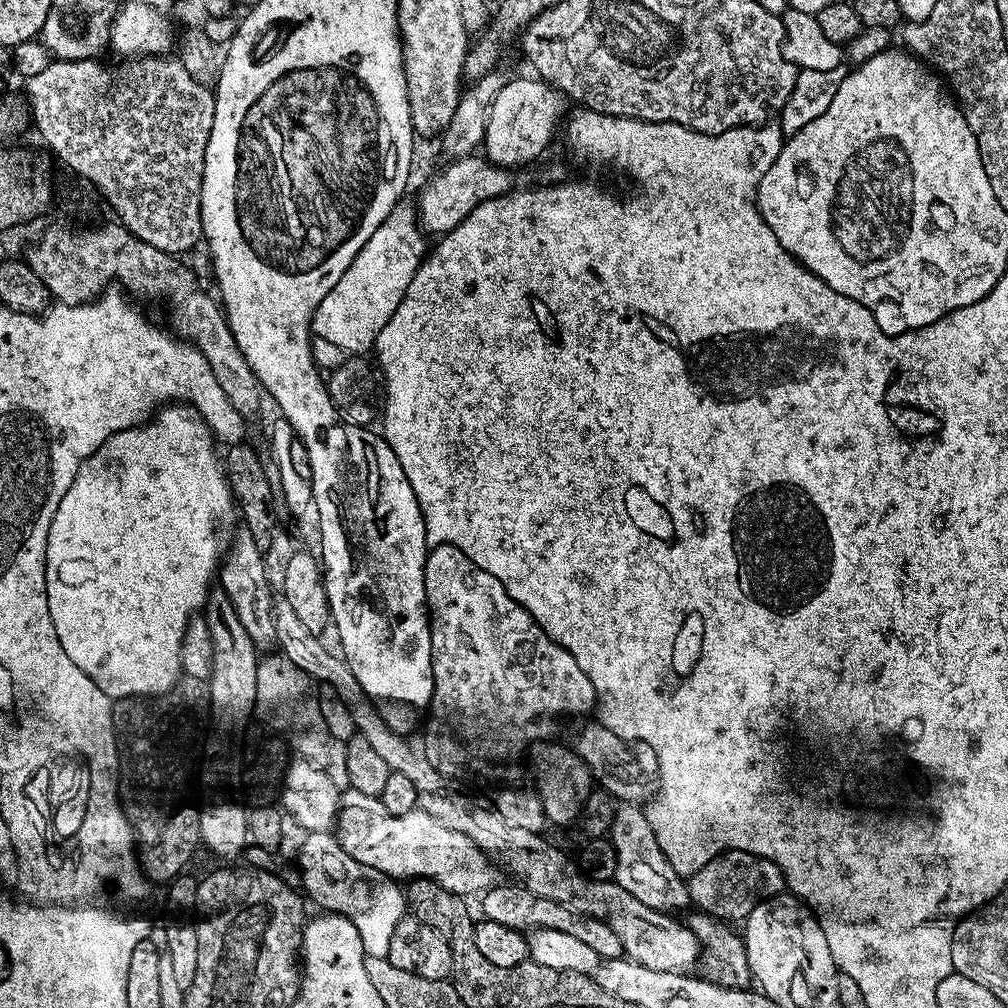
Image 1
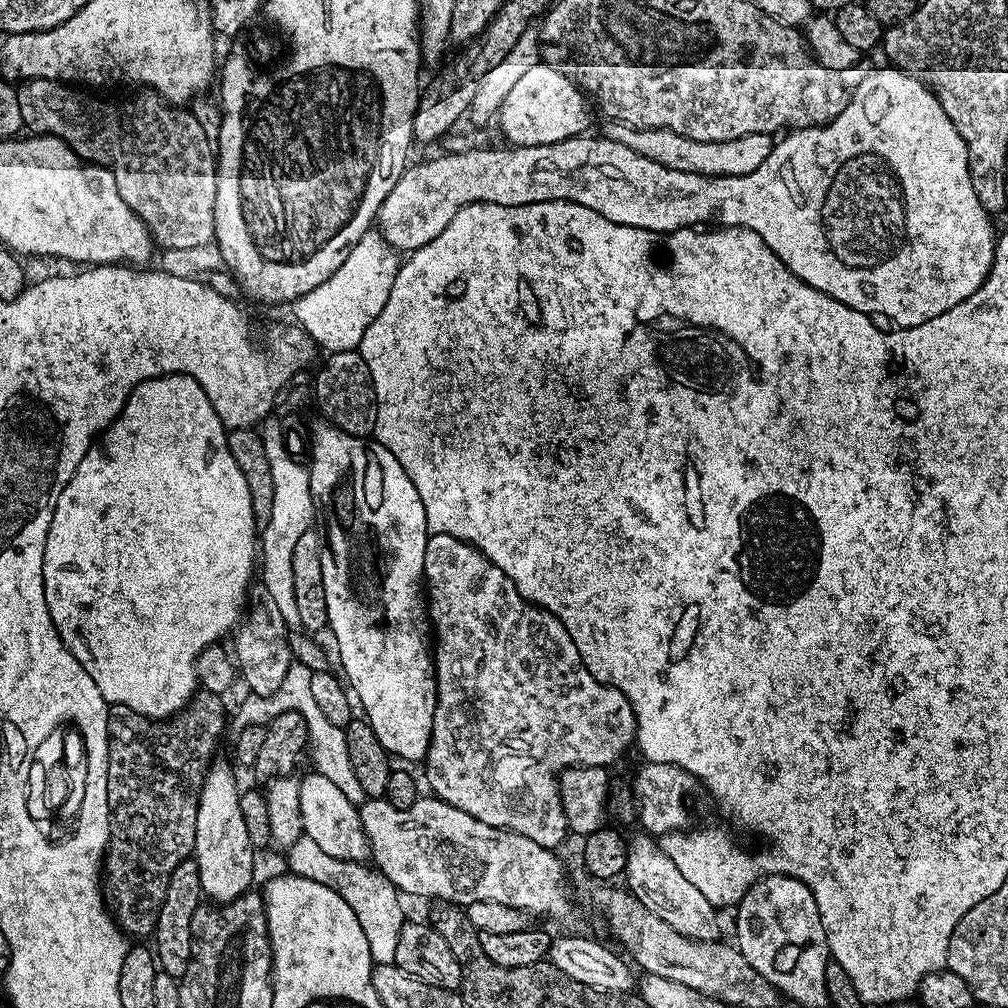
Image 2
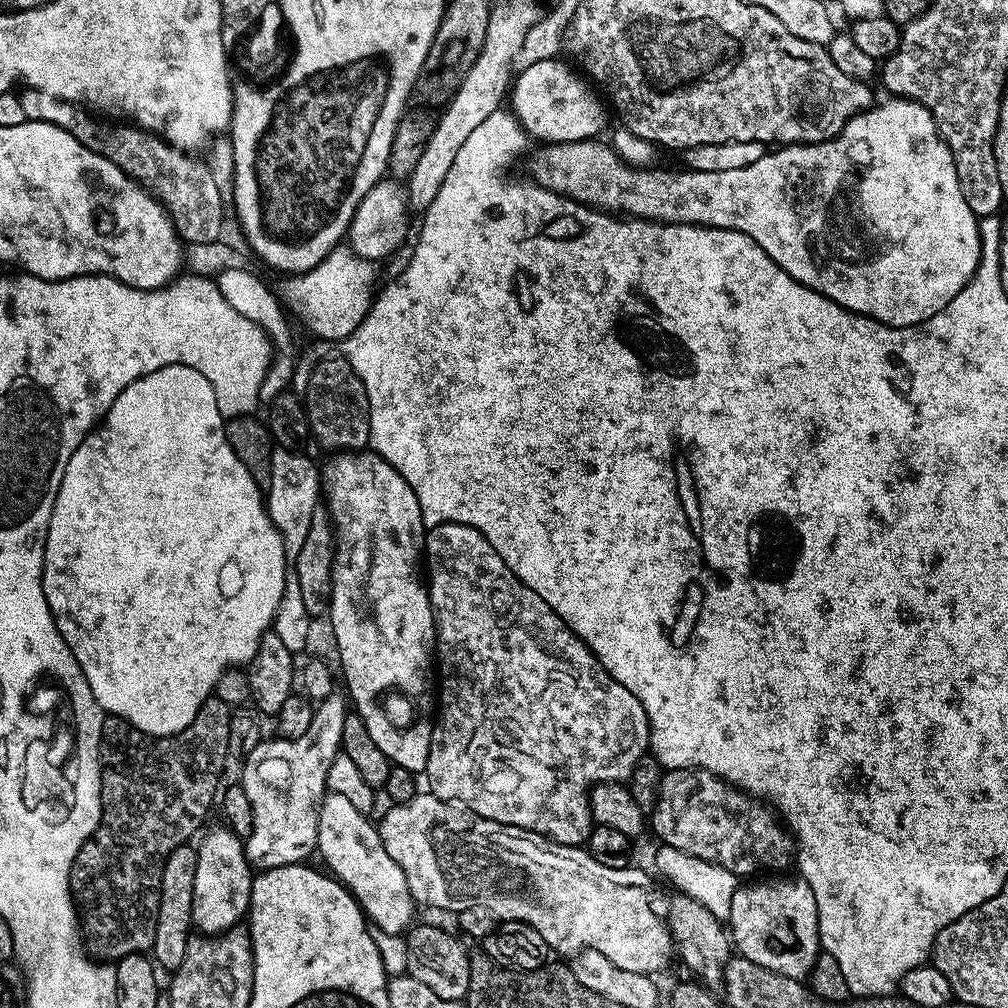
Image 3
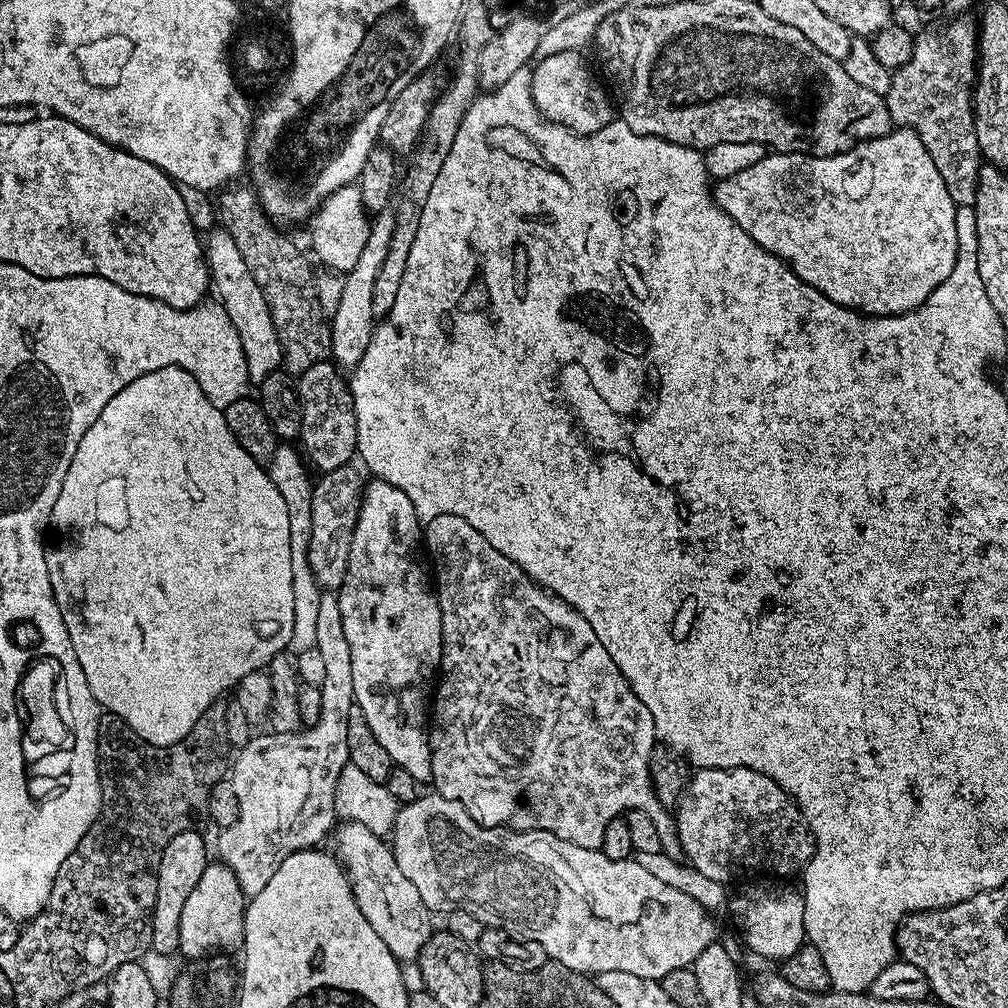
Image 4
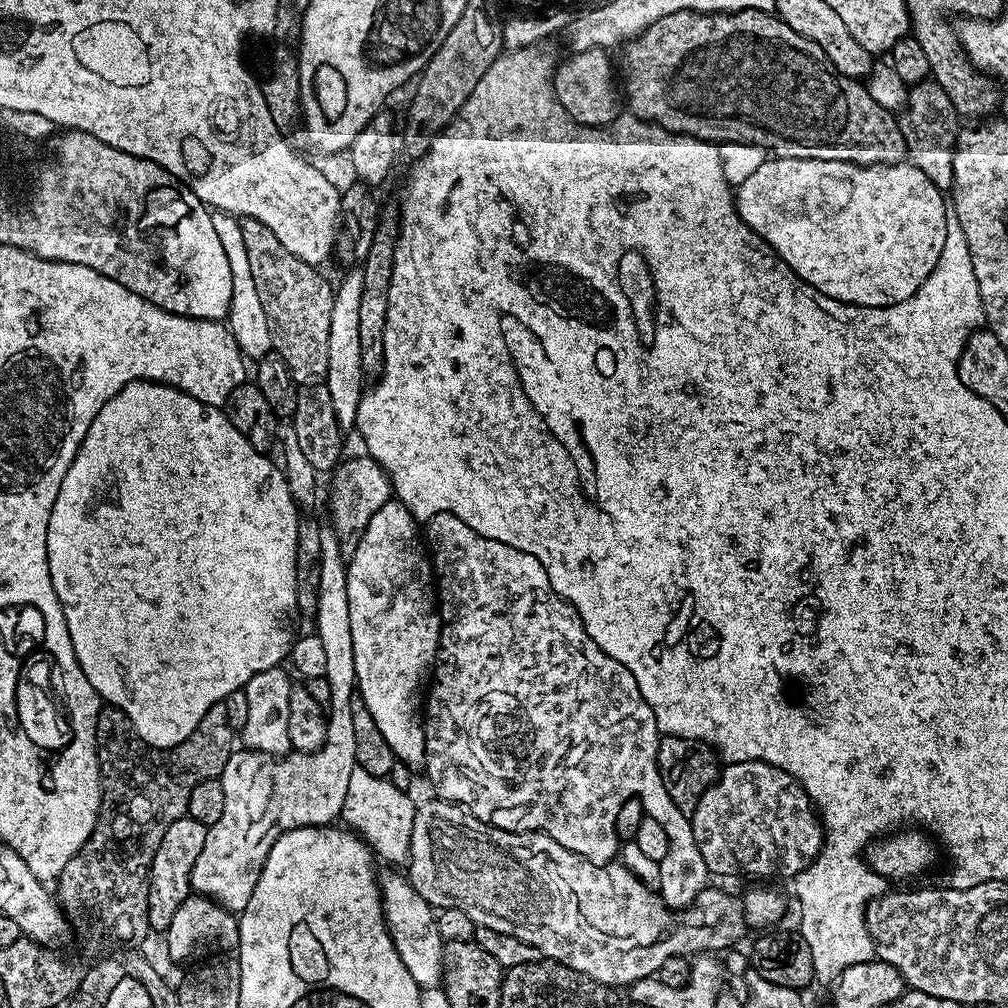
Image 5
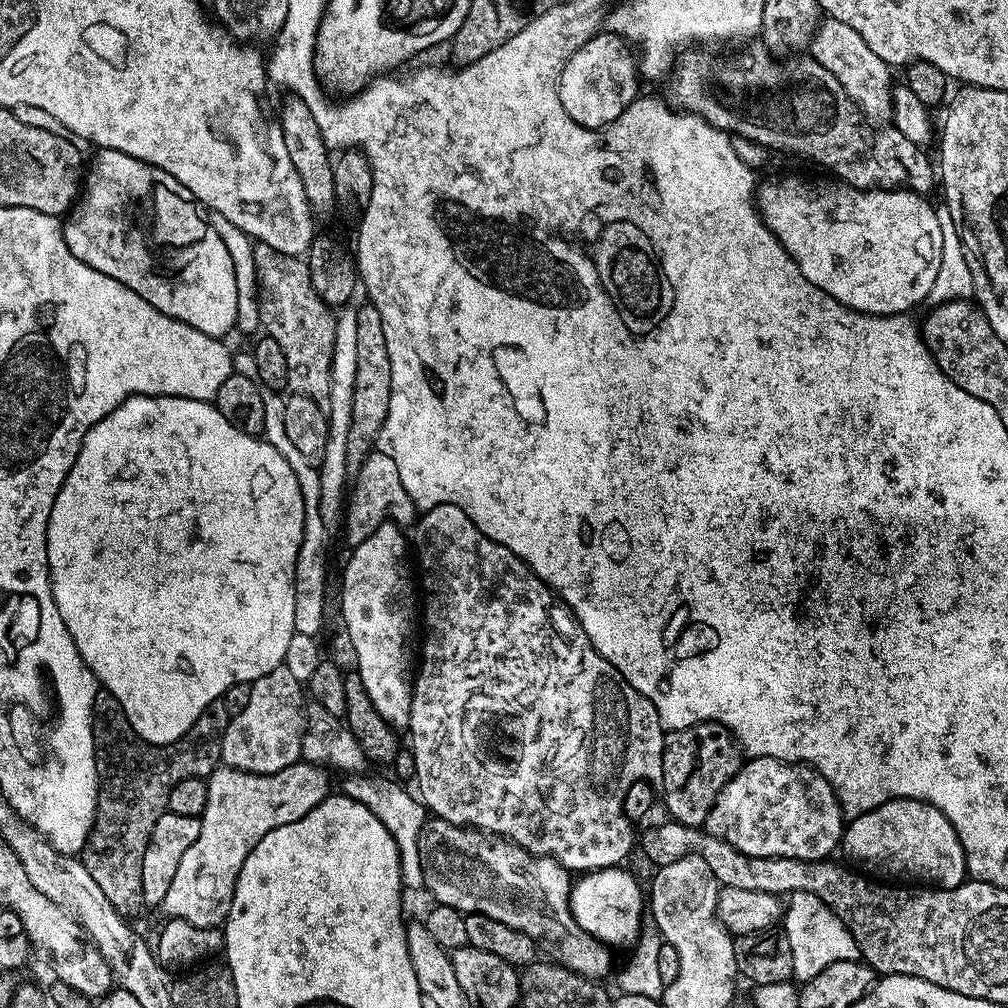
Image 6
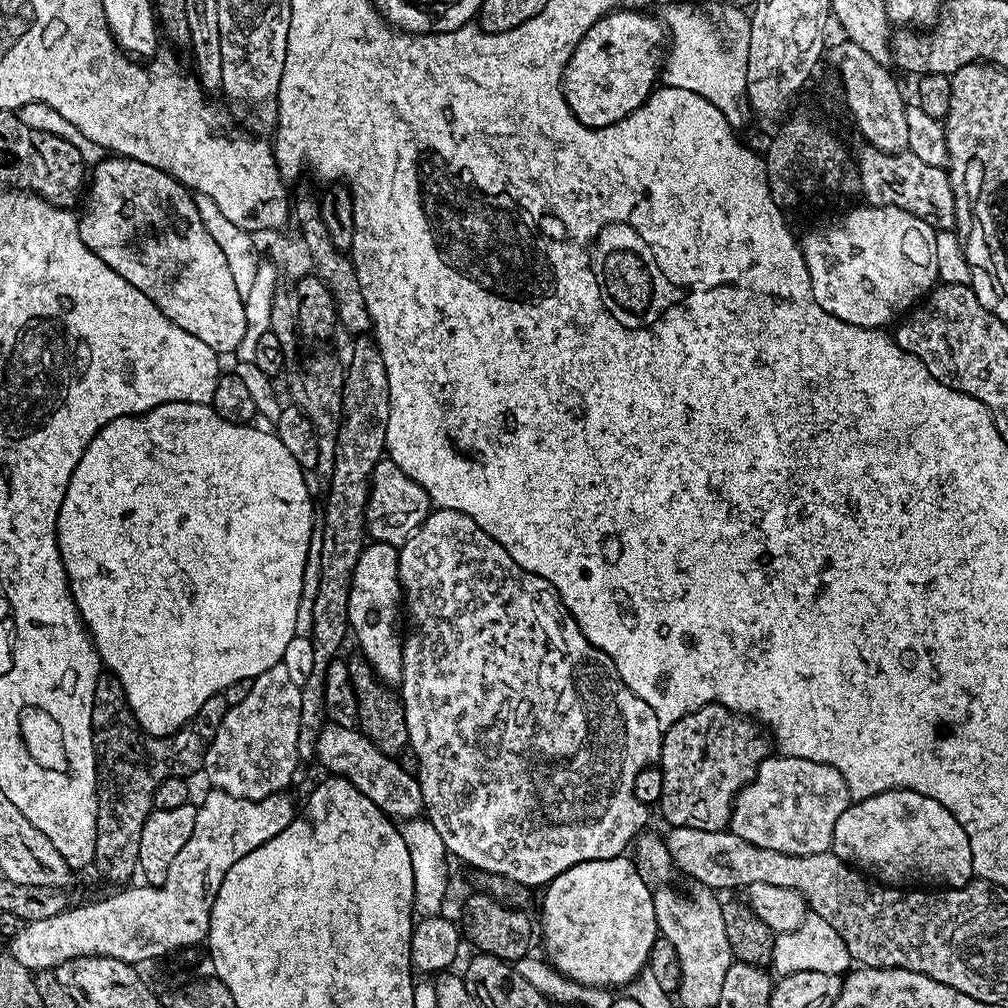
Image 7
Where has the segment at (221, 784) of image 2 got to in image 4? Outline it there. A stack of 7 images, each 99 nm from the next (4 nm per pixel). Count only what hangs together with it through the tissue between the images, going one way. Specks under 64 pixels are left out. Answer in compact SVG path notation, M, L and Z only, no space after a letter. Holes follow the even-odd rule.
M210 862L206 870L202 870L202 878L198 878L190 898L186 898L186 907L182 909L182 922L178 926L182 934L179 955L200 960L219 952L239 953L244 946L245 907L246 897L234 872L223 862Z

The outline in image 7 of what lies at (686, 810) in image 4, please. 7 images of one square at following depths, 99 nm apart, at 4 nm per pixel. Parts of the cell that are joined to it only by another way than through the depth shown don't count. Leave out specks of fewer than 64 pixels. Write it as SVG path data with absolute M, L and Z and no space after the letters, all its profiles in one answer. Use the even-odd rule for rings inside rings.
M769 754L762 766L758 766L756 777L736 795L736 801L732 803L730 830L738 834L738 838L746 838L746 842L754 842L754 846L762 846L766 850L778 850L782 854L799 856L822 854L831 849L834 822L842 818L849 803L846 778L842 778L842 774L834 770L834 766L810 762L806 758Z

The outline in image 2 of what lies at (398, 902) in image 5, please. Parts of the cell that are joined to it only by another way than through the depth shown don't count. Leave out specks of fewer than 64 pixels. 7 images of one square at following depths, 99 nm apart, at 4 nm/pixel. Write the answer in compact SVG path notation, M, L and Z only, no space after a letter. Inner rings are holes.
M316 771L302 776L299 786L299 809L302 810L305 835L313 838L326 854L361 862L371 857L371 848L362 826L359 807L350 802L334 782Z

